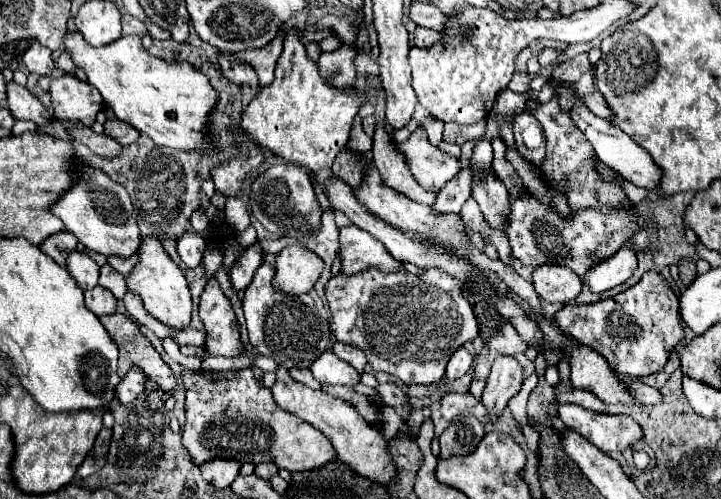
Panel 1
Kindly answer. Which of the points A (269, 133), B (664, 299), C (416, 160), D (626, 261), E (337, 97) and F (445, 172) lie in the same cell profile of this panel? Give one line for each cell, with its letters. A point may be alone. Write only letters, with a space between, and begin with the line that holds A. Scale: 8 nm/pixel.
A E
B
C F
D

